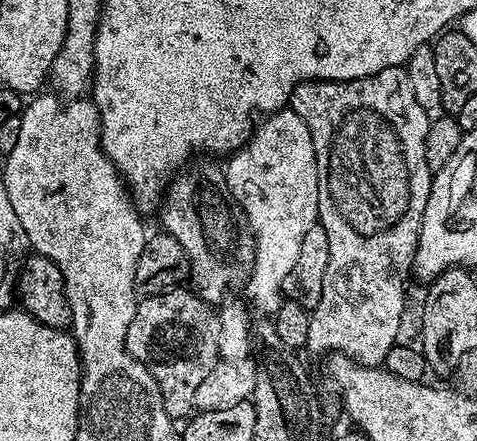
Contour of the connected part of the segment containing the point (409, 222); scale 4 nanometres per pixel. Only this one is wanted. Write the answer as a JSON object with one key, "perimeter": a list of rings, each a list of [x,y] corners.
{"perimeter":[[[401,65],[351,81],[305,81],[294,89],[289,108],[294,109],[296,115],[304,119],[304,123],[308,123],[308,131],[312,135],[318,168],[318,224],[324,227],[324,235],[328,235],[328,275],[324,275],[324,295],[320,295],[320,303],[316,303],[310,315],[306,349],[321,355],[343,353],[357,365],[381,366],[388,351],[400,341],[398,332],[402,329],[402,316],[406,313],[406,284],[412,278],[414,256],[420,239],[420,223],[424,219],[424,209],[428,207],[432,170],[426,158],[426,140],[432,119],[424,107],[416,103],[416,95],[412,95],[412,83],[408,83],[408,75]]]}

